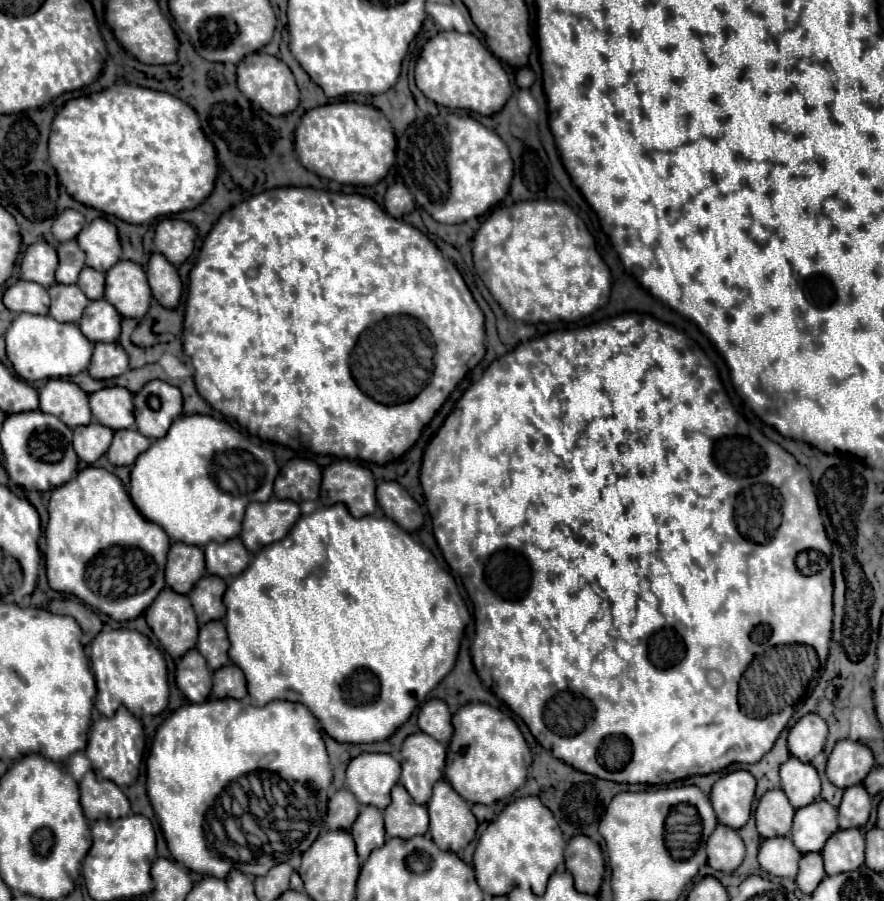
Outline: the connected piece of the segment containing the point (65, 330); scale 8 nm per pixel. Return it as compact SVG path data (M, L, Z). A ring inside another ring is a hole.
M18 314L6 330L6 356L20 380L36 382L44 378L70 378L88 368L92 342L76 324L58 324L52 316Z

